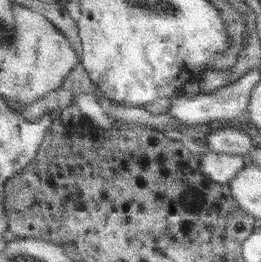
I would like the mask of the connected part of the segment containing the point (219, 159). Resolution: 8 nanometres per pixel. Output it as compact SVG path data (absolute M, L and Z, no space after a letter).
M208 150L197 156L200 171L212 181L227 184L244 166L242 156Z

